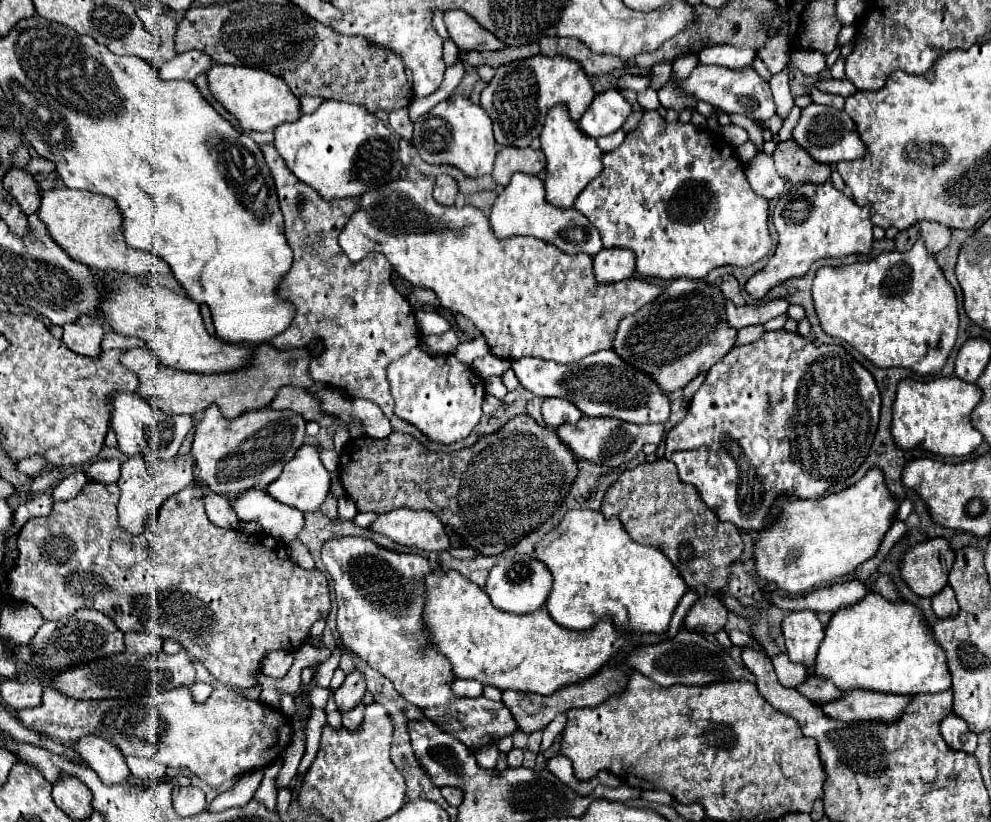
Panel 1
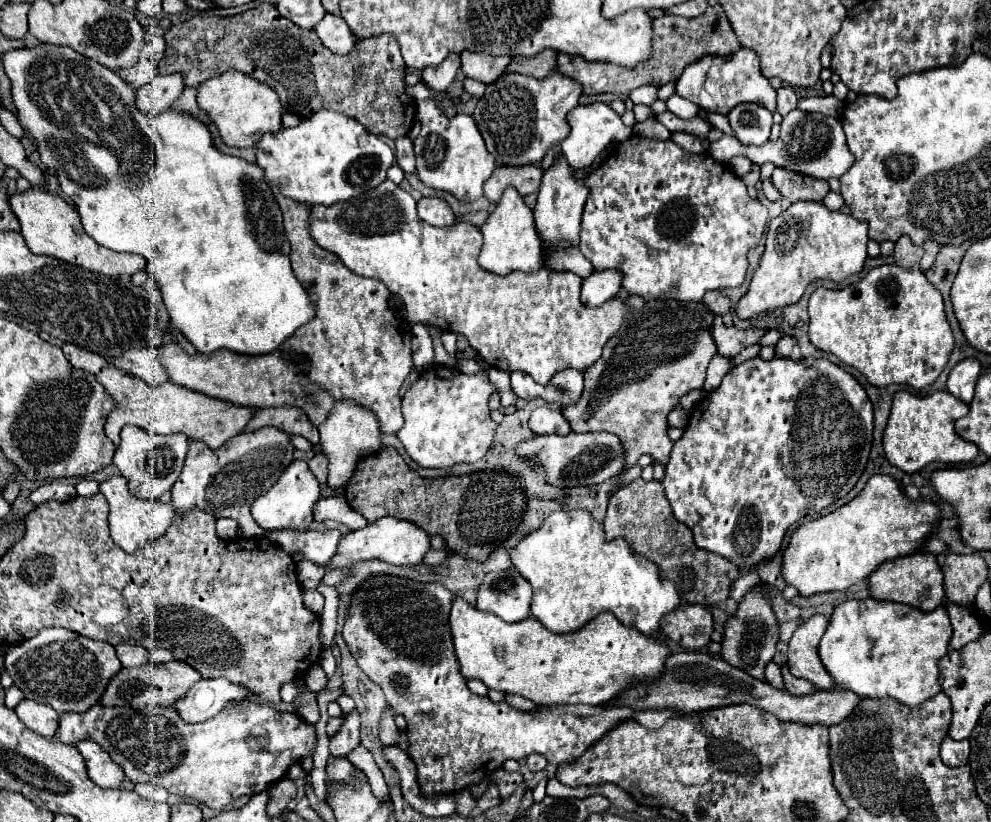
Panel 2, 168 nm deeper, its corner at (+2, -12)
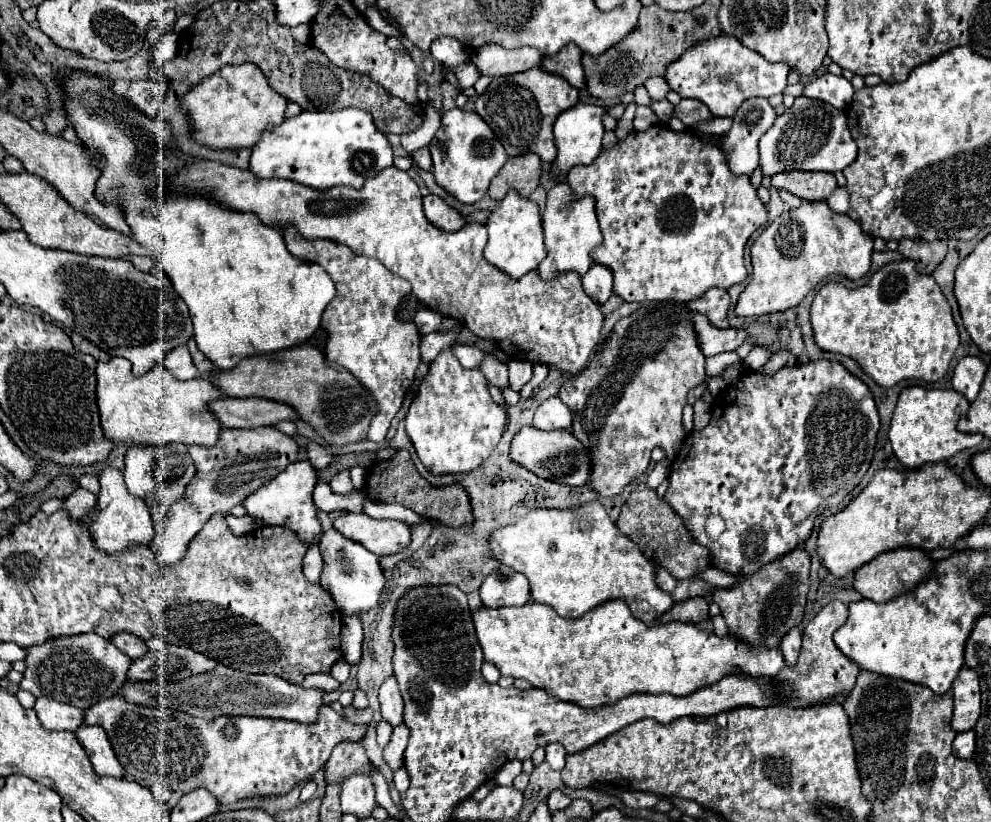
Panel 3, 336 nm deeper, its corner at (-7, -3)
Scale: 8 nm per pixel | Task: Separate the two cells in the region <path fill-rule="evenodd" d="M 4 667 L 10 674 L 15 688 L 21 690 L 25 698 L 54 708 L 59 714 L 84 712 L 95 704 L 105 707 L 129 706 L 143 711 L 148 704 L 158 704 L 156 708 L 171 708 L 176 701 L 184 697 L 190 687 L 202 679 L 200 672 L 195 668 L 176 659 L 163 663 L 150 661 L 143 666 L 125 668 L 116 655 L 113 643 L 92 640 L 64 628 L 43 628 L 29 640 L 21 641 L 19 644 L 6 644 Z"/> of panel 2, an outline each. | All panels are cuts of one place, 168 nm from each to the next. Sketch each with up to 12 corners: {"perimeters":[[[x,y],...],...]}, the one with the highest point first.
{"perimeters":[[[43,628],[6,644],[25,698],[64,714],[99,704],[113,643]],[[176,659],[122,667],[99,704],[171,708],[200,679]]]}

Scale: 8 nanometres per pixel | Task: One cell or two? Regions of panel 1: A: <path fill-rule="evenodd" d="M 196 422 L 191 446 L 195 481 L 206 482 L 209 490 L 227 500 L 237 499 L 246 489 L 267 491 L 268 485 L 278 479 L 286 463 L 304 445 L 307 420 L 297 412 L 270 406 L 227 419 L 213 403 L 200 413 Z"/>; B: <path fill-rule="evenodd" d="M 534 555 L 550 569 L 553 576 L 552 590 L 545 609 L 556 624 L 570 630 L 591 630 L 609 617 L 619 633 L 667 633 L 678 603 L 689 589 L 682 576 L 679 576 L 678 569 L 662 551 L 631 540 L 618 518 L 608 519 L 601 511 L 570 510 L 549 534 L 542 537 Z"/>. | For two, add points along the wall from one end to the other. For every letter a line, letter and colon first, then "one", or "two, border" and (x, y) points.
A: one
B: one

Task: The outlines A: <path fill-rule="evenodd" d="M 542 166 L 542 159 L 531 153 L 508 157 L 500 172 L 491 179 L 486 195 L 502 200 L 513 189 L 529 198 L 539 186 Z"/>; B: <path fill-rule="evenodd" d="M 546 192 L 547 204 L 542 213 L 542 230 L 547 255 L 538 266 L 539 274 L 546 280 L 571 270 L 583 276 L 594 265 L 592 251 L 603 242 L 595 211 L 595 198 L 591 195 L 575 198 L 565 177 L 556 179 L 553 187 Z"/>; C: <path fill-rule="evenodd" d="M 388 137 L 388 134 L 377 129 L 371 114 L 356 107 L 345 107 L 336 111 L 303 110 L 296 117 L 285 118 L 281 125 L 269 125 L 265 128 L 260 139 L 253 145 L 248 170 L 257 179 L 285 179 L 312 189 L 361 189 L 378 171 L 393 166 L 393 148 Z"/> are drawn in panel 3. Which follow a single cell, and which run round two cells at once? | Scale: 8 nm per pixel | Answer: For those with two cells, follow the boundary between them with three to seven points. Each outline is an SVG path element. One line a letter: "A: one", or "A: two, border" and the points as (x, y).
A: one
B: one
C: one

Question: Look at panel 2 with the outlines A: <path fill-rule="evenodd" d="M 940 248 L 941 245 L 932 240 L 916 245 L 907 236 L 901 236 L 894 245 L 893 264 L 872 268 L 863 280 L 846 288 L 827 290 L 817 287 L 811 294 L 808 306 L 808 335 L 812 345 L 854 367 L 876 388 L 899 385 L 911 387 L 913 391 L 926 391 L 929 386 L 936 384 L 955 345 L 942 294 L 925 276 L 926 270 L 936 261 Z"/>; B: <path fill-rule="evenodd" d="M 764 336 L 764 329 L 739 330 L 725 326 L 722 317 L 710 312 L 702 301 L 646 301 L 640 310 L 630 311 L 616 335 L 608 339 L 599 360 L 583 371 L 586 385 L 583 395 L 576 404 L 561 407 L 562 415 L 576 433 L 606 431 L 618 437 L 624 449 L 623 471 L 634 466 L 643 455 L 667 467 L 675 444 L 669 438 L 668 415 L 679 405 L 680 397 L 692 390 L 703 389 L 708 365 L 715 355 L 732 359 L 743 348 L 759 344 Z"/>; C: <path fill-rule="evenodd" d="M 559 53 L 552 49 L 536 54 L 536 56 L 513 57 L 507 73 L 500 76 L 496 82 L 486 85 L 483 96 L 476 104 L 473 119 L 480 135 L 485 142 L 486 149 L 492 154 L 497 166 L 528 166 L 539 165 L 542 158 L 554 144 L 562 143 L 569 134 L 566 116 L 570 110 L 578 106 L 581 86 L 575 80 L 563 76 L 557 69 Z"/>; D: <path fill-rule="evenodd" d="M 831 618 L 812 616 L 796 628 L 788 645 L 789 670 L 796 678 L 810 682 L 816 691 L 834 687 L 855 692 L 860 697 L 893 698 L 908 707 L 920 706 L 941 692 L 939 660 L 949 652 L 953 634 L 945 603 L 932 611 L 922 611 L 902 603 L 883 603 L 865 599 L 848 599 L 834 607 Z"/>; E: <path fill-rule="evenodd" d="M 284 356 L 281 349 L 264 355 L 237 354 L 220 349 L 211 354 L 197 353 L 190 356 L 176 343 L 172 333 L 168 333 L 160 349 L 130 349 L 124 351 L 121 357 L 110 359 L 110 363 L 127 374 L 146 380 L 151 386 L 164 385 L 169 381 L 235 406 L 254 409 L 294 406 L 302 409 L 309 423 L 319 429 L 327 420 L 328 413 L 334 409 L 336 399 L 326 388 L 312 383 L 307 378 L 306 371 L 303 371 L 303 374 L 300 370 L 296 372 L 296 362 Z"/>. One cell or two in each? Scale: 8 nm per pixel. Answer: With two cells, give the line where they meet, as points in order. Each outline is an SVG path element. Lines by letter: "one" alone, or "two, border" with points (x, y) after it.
A: two, border (894, 263), (906, 268), (917, 266), (925, 272)
B: two, border (715, 315), (711, 319), (710, 335), (714, 341), (717, 354)
C: two, border (557, 69), (553, 69), (540, 78), (523, 73), (507, 73)
D: two, border (829, 618), (825, 632), (819, 639), (817, 649), (821, 663), (833, 679), (835, 686)
E: two, border (159, 349), (160, 358), (169, 380)

